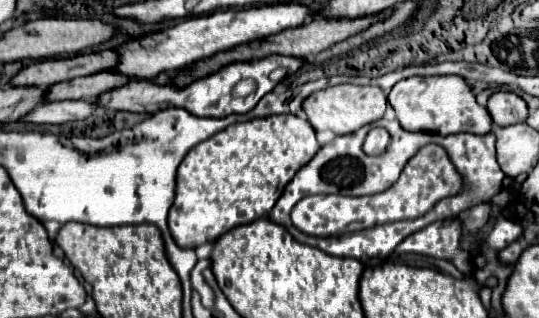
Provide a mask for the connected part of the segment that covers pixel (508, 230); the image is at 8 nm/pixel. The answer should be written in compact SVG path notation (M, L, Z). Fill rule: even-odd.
M498 218L492 232L486 237L486 243L492 250L498 252L518 240L520 234L522 234L521 223L506 220L506 218Z

